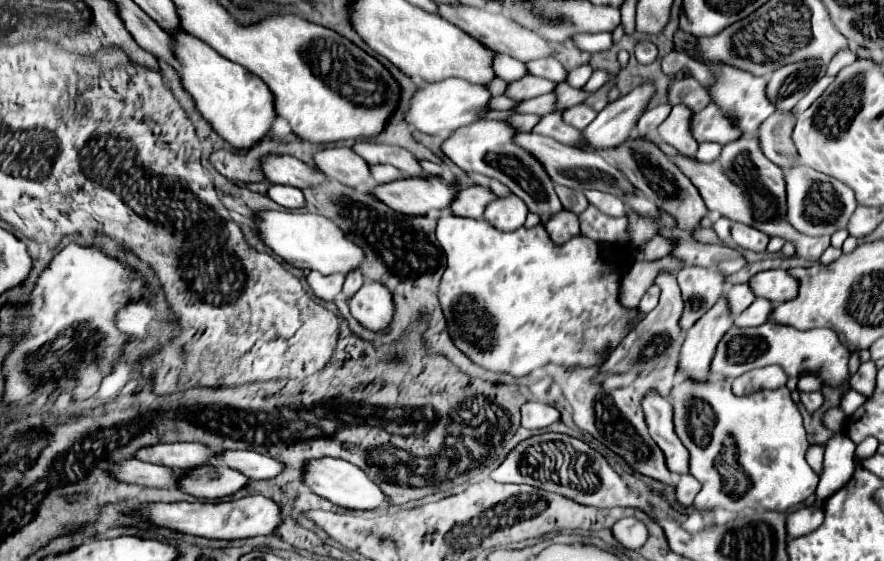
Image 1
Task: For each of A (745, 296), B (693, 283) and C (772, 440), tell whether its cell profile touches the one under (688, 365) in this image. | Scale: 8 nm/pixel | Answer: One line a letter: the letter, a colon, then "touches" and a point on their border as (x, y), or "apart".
A: touches (729, 306)
B: touches (706, 311)
C: touches (693, 378)

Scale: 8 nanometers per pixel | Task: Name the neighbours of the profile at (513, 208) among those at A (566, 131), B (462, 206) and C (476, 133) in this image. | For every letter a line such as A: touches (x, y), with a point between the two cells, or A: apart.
A: apart
B: touches (486, 206)
C: touches (522, 201)

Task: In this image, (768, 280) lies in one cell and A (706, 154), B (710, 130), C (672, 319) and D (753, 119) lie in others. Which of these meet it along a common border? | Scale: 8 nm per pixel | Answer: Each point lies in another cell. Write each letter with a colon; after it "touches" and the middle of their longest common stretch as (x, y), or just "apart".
A: apart
B: apart
C: apart
D: apart

